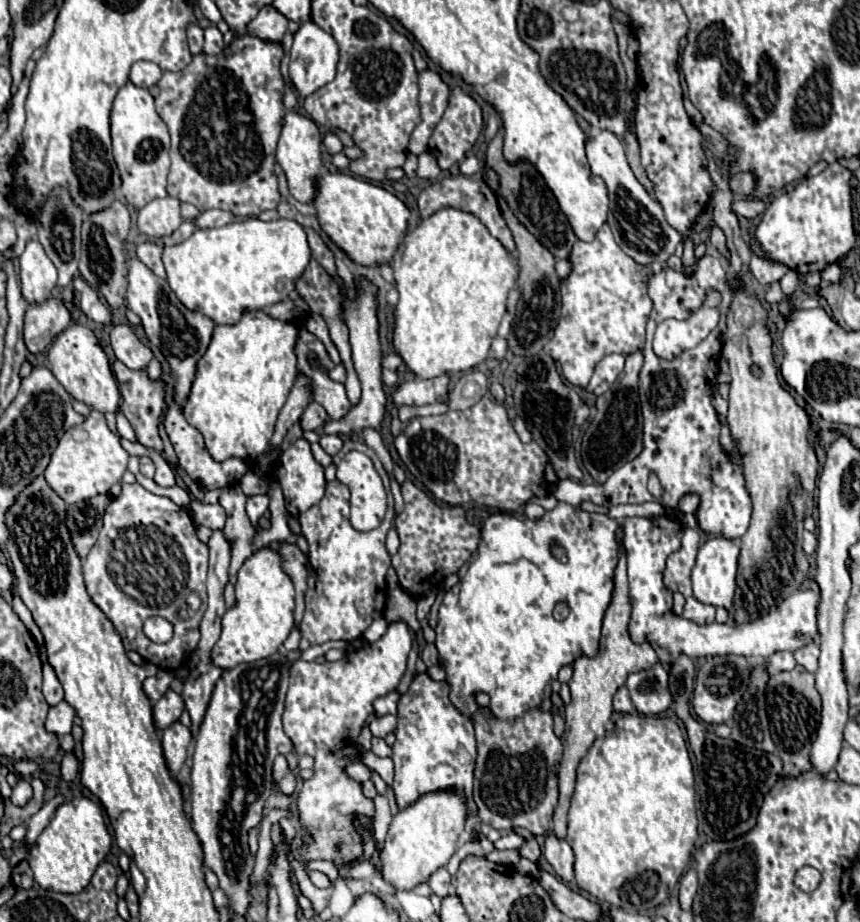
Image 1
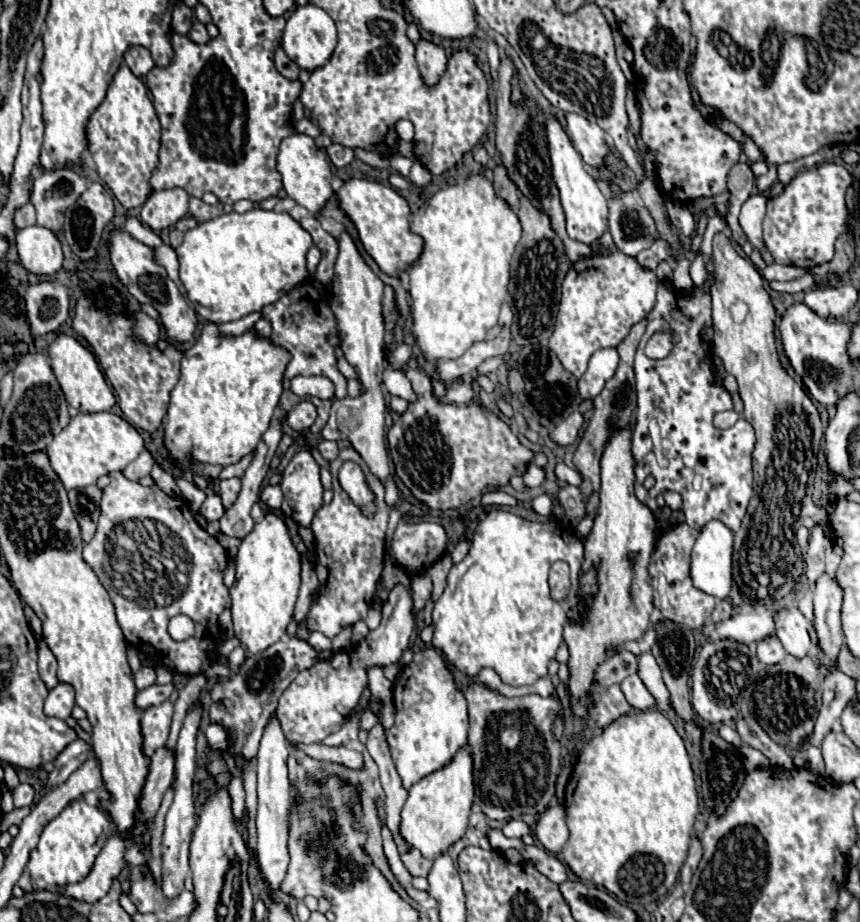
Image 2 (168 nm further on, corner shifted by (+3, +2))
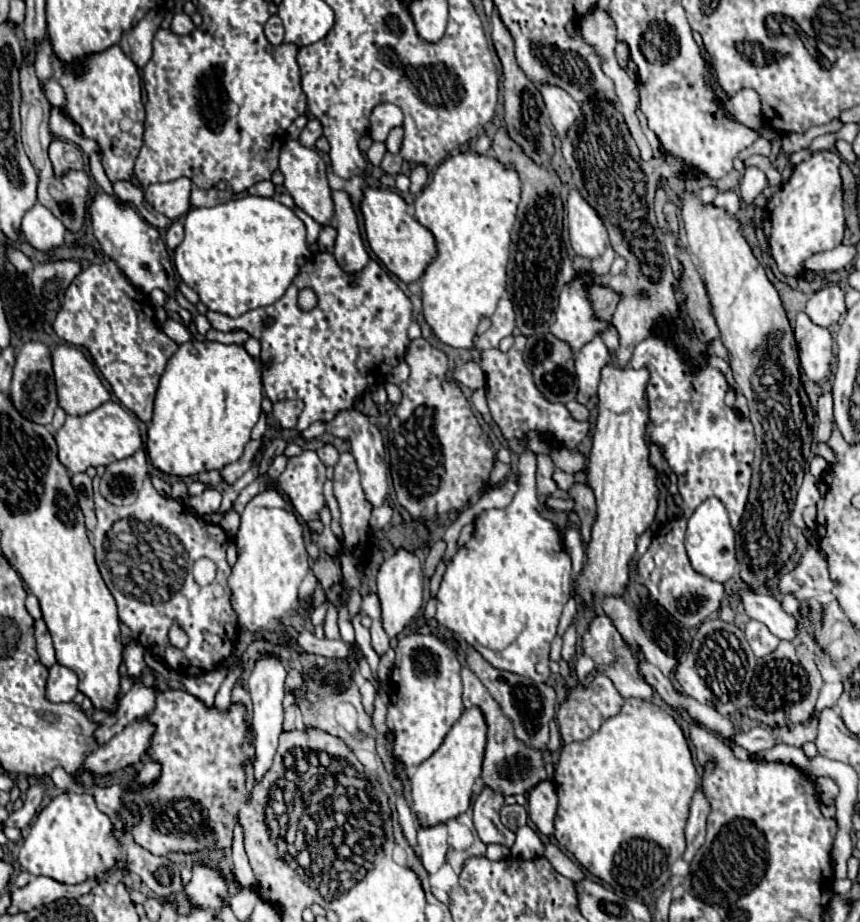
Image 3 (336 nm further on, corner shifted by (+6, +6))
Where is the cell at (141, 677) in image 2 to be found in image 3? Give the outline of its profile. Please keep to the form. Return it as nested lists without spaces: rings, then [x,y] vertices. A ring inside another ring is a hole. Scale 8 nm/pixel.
[[[135,640],[129,642],[129,644],[125,644],[125,648],[123,648],[123,662],[127,666],[129,676],[139,678],[141,672],[143,672],[143,668],[145,668],[145,662],[143,662],[143,646],[139,642],[135,642]]]

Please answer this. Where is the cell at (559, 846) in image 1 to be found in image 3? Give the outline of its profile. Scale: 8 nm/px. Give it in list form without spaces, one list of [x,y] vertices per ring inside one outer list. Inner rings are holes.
[[[543,780],[529,790],[527,796],[529,818],[537,826],[537,830],[545,836],[553,834],[553,816],[557,812],[557,792],[551,780]]]

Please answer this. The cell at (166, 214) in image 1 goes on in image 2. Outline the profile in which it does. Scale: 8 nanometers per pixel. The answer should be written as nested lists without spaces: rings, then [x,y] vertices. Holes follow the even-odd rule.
[[[182,188],[152,192],[152,196],[144,202],[140,220],[150,226],[154,232],[166,230],[174,226],[188,212],[188,194]]]

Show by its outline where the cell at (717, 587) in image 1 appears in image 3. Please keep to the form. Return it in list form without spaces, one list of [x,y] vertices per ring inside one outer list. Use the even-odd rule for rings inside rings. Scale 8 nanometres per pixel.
[[[707,498],[703,500],[697,510],[691,514],[689,524],[687,524],[687,534],[685,534],[685,548],[689,554],[689,560],[693,568],[711,580],[717,582],[727,582],[737,568],[737,558],[735,558],[735,532],[729,524],[727,510],[721,500],[717,498]]]

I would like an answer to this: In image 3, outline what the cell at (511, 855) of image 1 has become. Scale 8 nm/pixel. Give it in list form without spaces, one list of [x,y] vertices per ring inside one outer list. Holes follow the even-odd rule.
[[[523,826],[515,832],[517,840],[511,848],[511,854],[515,858],[523,858],[523,860],[533,860],[537,856],[543,856],[545,852],[545,842],[539,838],[539,834],[531,828],[531,826]]]

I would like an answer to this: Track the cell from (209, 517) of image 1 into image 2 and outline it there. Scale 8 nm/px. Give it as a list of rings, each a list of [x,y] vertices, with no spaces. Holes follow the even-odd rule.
[[[208,494],[208,498],[204,500],[200,512],[202,512],[202,516],[204,516],[208,522],[220,520],[220,518],[224,516],[224,508],[222,508],[220,496],[218,496],[218,494]]]

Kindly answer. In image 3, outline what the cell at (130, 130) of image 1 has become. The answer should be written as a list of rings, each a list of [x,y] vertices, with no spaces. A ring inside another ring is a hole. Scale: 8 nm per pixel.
[[[117,44],[99,54],[89,54],[83,60],[75,62],[73,66],[65,64],[55,54],[51,54],[51,66],[53,66],[53,78],[65,90],[63,112],[69,114],[69,118],[75,124],[81,126],[83,136],[99,142],[103,168],[109,180],[131,180],[137,152],[143,146],[143,122],[145,122],[139,68],[133,64],[129,56],[123,54],[123,50]],[[125,118],[129,118],[131,122],[129,130],[121,126]]]

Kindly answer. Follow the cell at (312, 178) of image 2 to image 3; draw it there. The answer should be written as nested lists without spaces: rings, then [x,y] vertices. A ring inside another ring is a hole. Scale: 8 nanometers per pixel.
[[[287,140],[281,148],[279,170],[285,176],[285,188],[293,196],[295,204],[303,208],[321,226],[329,226],[333,218],[333,200],[331,200],[331,188],[327,184],[327,166],[321,160],[321,156],[313,148],[301,146],[297,140]]]

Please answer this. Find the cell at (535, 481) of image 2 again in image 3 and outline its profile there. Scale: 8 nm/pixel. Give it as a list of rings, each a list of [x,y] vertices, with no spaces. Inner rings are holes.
[[[523,452],[519,456],[521,486],[513,502],[505,510],[486,510],[475,520],[475,532],[471,540],[457,550],[447,564],[445,576],[437,592],[437,622],[469,644],[477,644],[479,652],[495,668],[509,670],[513,674],[527,676],[535,682],[549,678],[549,646],[555,638],[561,610],[569,598],[571,586],[571,558],[563,550],[559,532],[539,512],[539,500],[535,494],[535,454]]]

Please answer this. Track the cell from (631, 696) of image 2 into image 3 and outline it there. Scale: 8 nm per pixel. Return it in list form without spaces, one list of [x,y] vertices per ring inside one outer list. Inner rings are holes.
[[[597,614],[591,618],[585,634],[583,634],[583,654],[587,654],[597,670],[611,678],[611,682],[615,684],[615,688],[619,690],[619,694],[623,698],[641,698],[641,700],[651,700],[653,698],[653,688],[645,682],[645,678],[639,674],[639,658],[635,656],[637,654],[637,646],[631,646],[623,640],[623,636],[619,634],[619,630],[615,628],[613,620],[607,616],[607,614]]]

